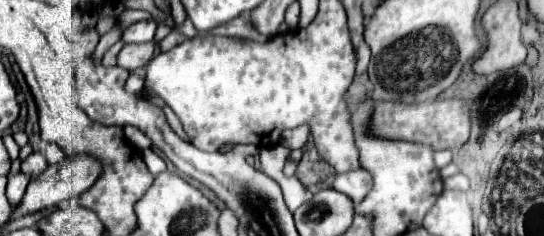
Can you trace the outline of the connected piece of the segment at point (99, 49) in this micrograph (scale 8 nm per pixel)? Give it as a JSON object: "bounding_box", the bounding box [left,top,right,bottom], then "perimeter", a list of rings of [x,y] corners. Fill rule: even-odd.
{"bounding_box":[94,22,120,60],"perimeter":[[[116,22],[114,26],[112,26],[112,30],[108,30],[102,38],[100,38],[100,42],[98,42],[98,46],[96,46],[96,52],[94,52],[94,58],[96,60],[102,60],[102,54],[114,44],[114,42],[118,42],[120,40],[120,22]]]}

